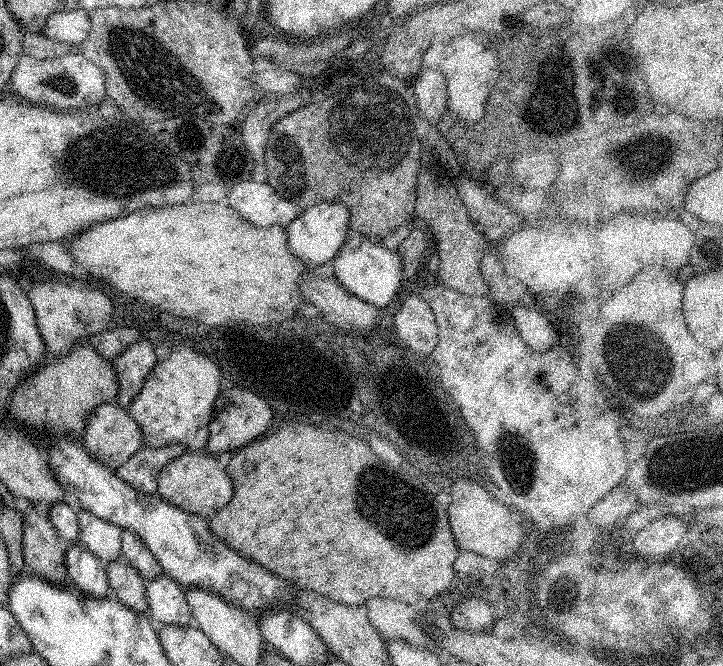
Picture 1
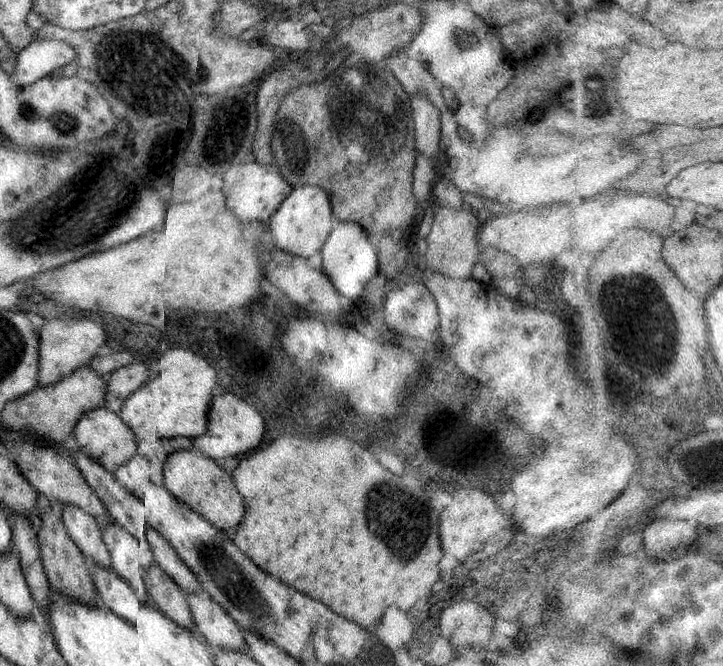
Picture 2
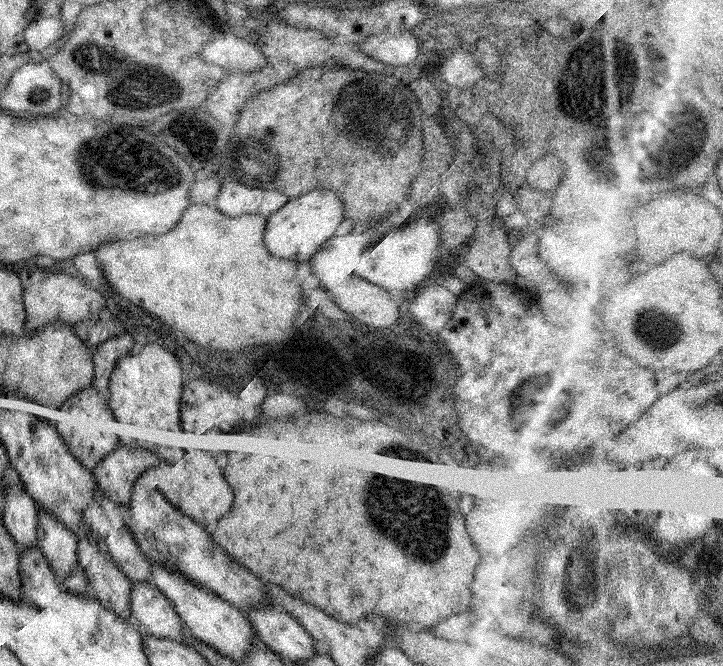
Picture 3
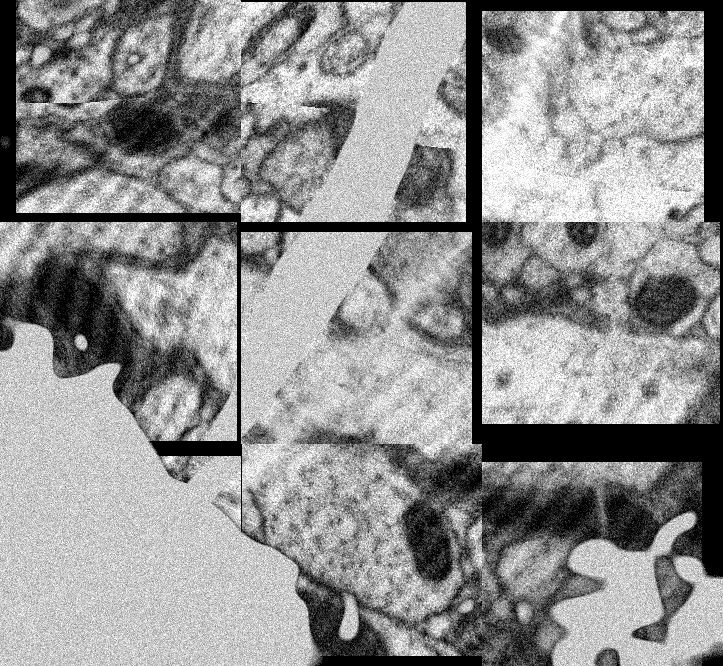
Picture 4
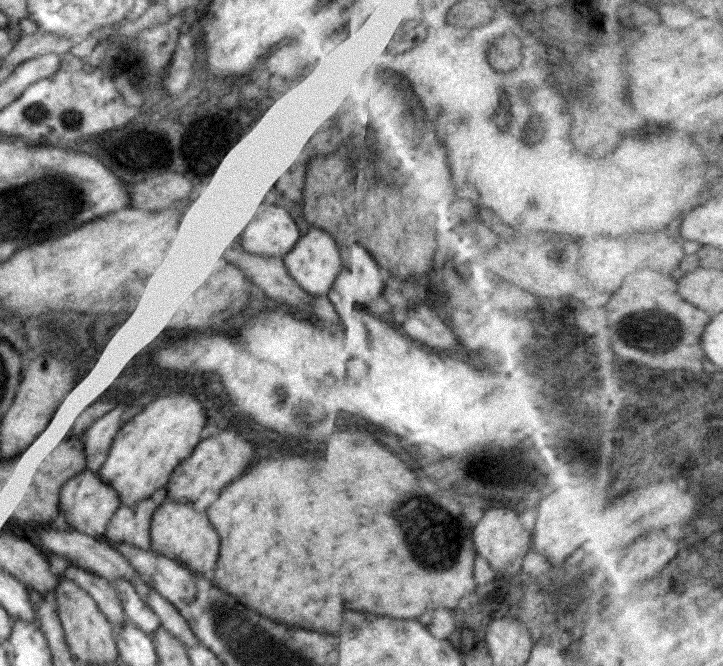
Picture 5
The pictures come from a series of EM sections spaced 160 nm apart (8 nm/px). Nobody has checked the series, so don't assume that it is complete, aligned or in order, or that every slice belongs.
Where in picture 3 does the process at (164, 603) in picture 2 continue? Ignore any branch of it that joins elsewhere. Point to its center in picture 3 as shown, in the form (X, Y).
(105, 584)

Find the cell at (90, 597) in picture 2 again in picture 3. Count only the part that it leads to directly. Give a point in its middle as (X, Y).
(0, 568)

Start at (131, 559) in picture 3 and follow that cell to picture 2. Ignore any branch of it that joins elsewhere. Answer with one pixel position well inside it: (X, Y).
(163, 555)

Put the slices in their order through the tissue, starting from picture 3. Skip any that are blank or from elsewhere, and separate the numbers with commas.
3, 1, 2, 5, 4

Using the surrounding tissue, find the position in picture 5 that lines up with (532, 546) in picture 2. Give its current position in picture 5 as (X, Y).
(554, 554)

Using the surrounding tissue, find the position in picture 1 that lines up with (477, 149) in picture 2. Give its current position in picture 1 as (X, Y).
(484, 155)

